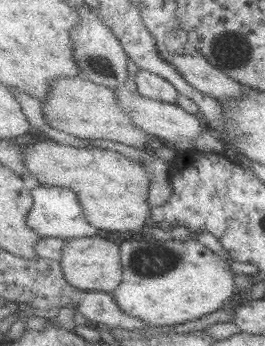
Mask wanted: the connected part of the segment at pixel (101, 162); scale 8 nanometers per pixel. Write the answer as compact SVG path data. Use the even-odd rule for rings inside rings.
M46 138L36 141L27 140L23 163L34 176L31 185L59 186L76 191L83 205L87 220L98 229L107 232L143 231L148 217L150 205L150 177L141 163L135 163L108 149L87 146L83 149L72 145L58 144Z

